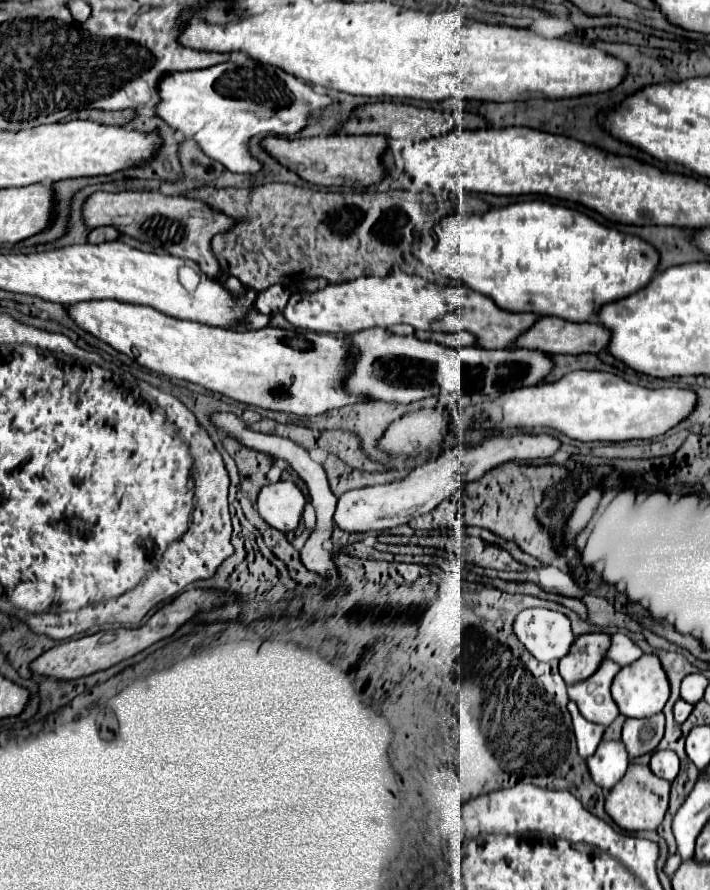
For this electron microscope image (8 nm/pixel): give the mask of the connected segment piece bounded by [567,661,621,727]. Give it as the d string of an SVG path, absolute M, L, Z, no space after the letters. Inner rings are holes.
M603 661L599 671L595 671L589 679L579 681L575 685L567 685L569 699L577 703L581 715L591 723L611 725L619 715L619 709L611 697L611 683L615 673L619 673L619 665L611 661Z

